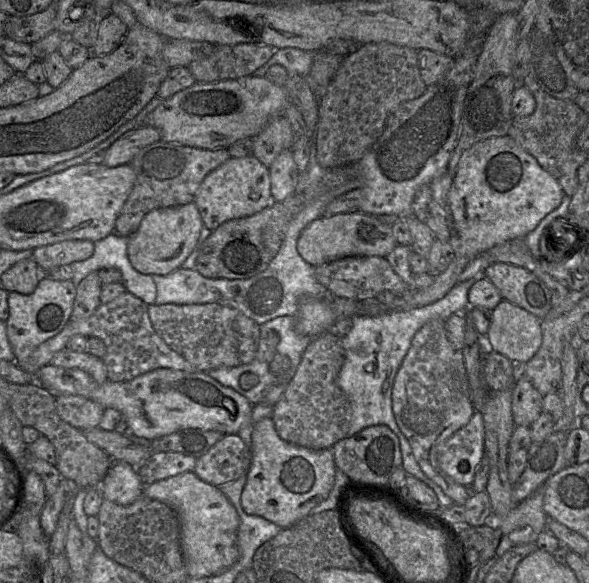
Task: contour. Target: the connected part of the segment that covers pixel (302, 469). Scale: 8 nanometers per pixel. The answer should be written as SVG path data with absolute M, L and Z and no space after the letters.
M266 417L253 424L250 450L250 466L240 497L241 506L246 514L260 516L284 529L308 516L313 507L328 497L336 472L331 448L310 450L290 444L278 436L272 417Z

